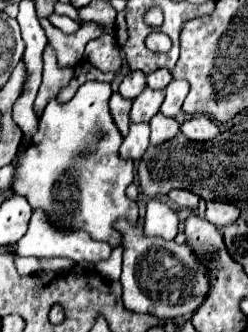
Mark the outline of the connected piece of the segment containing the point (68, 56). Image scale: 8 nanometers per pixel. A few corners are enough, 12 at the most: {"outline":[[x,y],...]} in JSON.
{"outline":[[40,19],[60,67],[74,67],[102,29],[92,21],[66,35]]}

